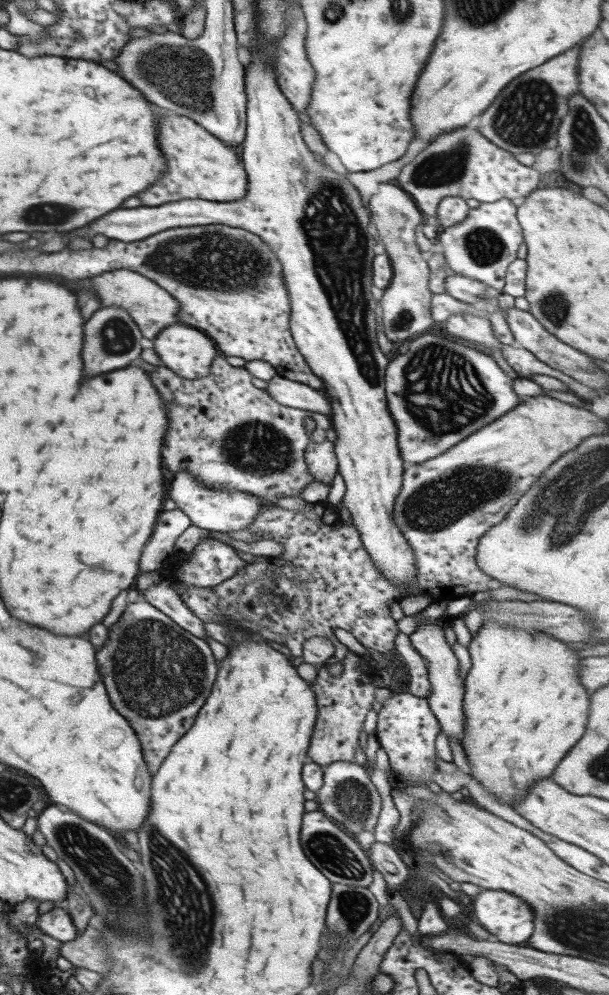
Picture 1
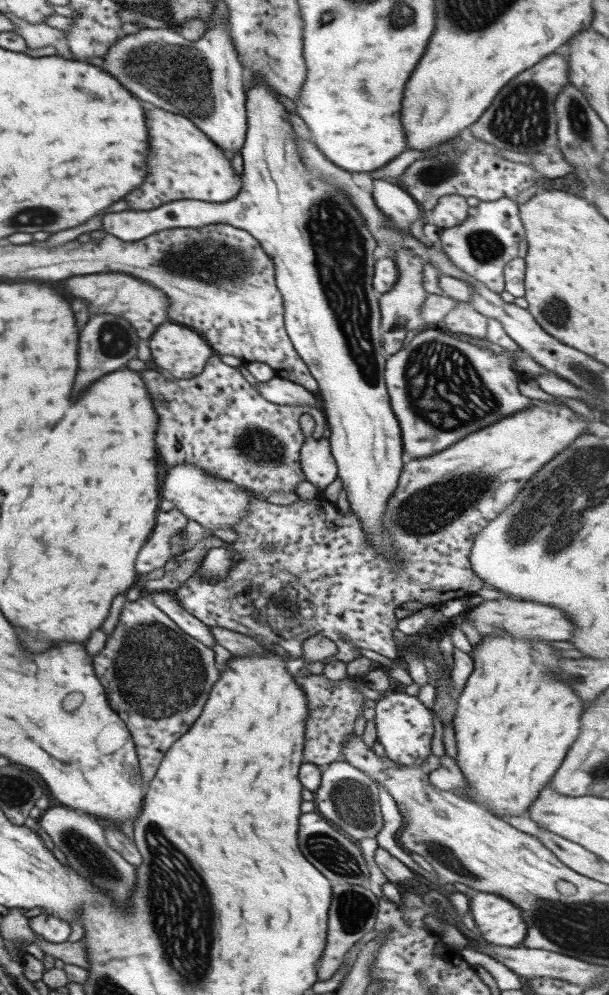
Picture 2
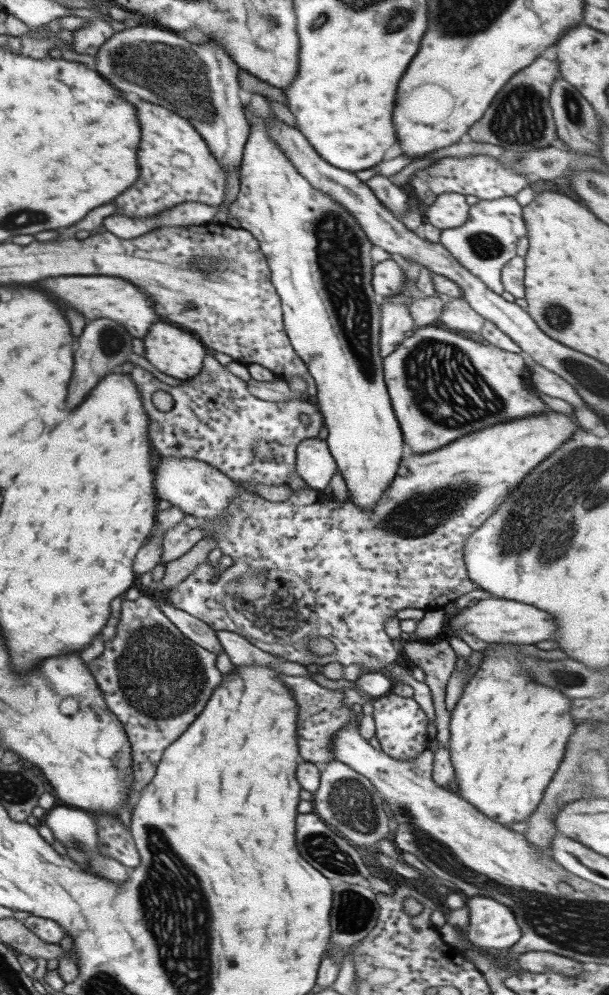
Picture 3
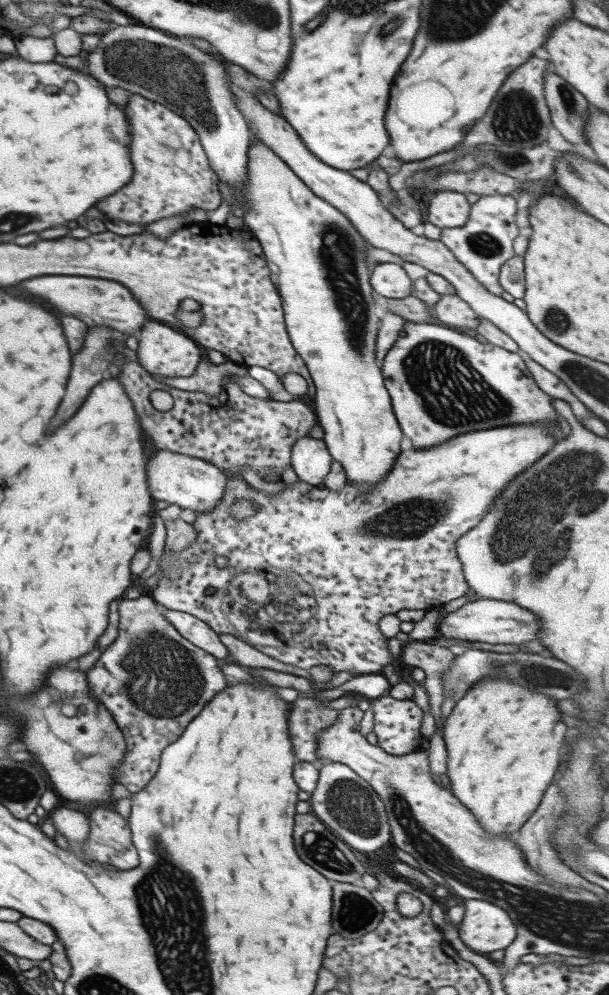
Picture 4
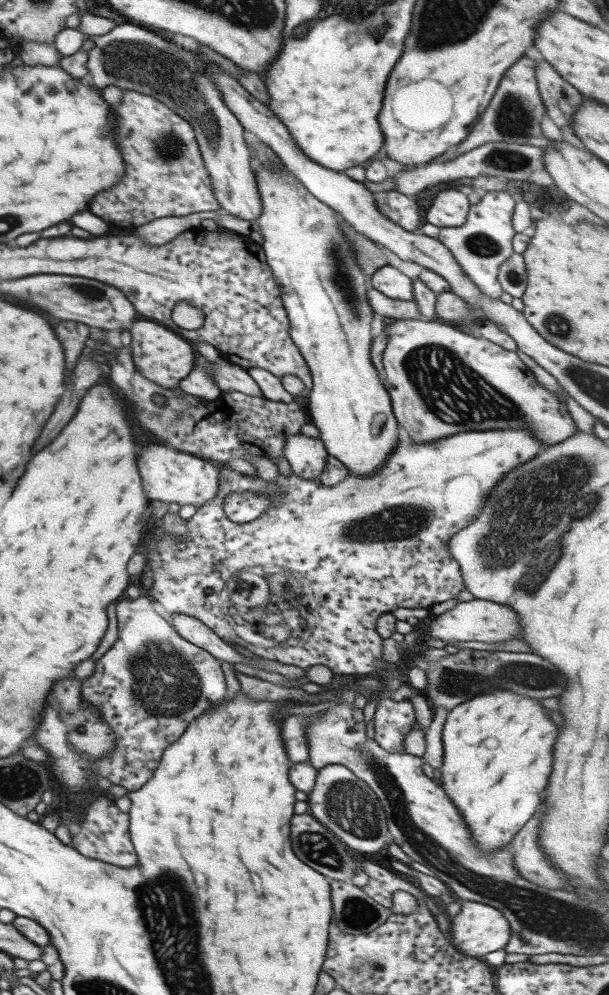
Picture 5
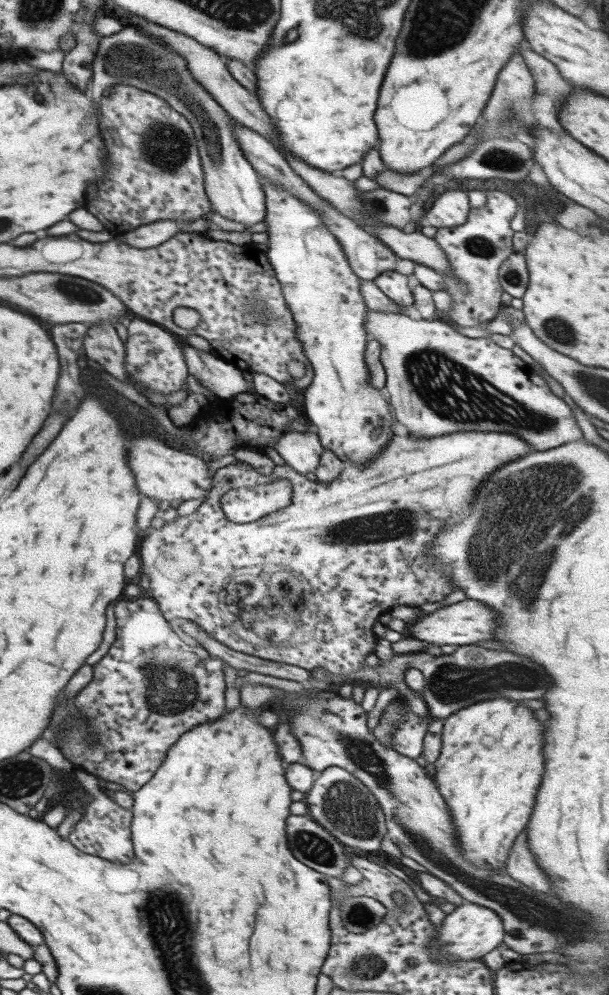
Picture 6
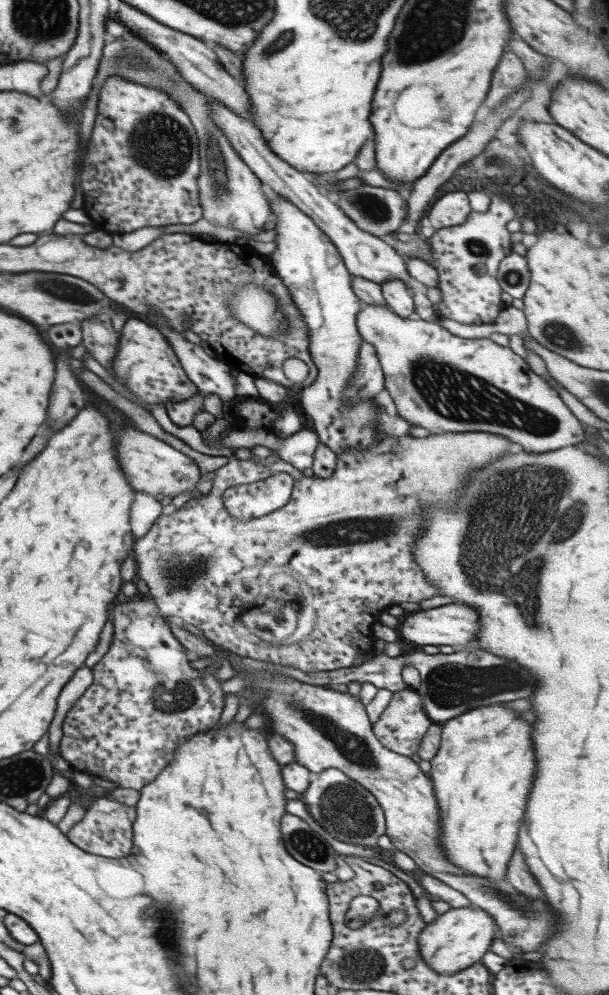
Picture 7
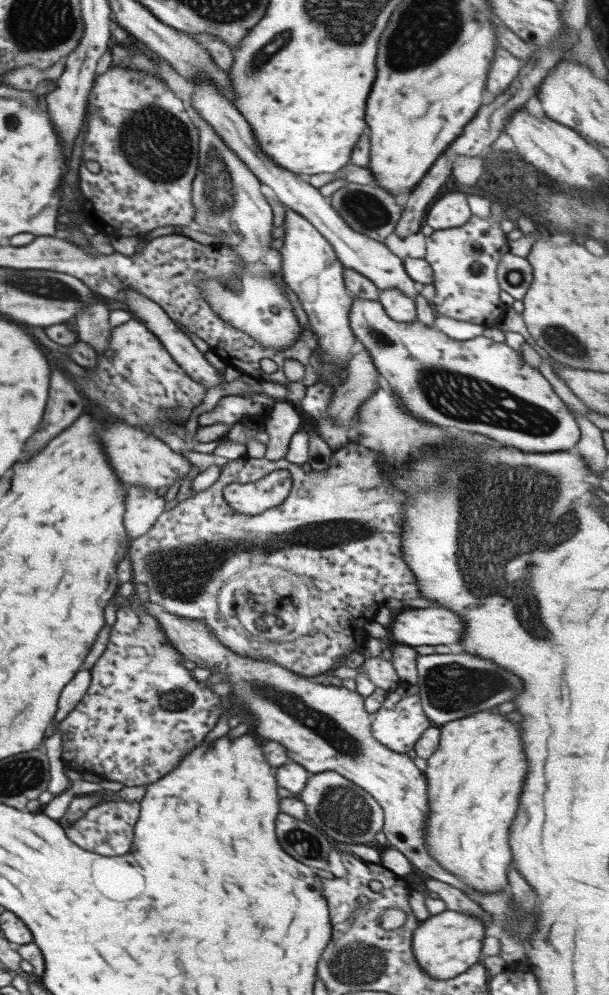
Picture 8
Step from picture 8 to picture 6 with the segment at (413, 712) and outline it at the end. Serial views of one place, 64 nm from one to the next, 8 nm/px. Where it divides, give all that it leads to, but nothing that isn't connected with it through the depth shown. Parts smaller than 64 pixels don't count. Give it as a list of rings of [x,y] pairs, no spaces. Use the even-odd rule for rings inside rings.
[[[399,694],[393,701],[399,704],[397,708],[401,708],[403,713],[401,713],[401,721],[395,723],[395,727],[392,728],[389,748],[407,758],[415,759],[421,756],[429,718],[423,718],[411,712],[407,705],[408,700],[403,695]]]

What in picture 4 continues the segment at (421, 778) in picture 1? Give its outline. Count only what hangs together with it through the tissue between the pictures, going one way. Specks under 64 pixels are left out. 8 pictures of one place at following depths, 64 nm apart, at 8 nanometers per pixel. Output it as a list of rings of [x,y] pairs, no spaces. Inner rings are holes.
[[[385,694],[370,700],[376,745],[393,756],[415,751],[422,711],[412,699],[397,700]]]

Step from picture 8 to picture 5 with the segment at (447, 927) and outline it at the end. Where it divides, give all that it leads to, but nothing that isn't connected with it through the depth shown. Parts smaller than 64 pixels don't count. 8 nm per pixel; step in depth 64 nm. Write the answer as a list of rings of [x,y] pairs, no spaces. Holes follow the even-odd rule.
[[[461,901],[460,910],[453,917],[448,917],[451,924],[449,944],[462,956],[481,959],[490,952],[503,949],[509,939],[509,924],[503,914],[487,904],[481,902]]]

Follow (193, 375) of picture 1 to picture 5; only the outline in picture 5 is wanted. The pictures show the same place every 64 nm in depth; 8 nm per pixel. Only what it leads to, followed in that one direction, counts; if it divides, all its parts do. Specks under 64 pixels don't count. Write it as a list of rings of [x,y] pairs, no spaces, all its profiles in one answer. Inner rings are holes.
[[[148,320],[133,321],[128,329],[131,335],[129,351],[131,362],[137,368],[137,372],[147,378],[149,382],[163,386],[163,388],[178,388],[179,380],[185,378],[194,367],[194,345],[179,334],[169,330],[164,325]]]

